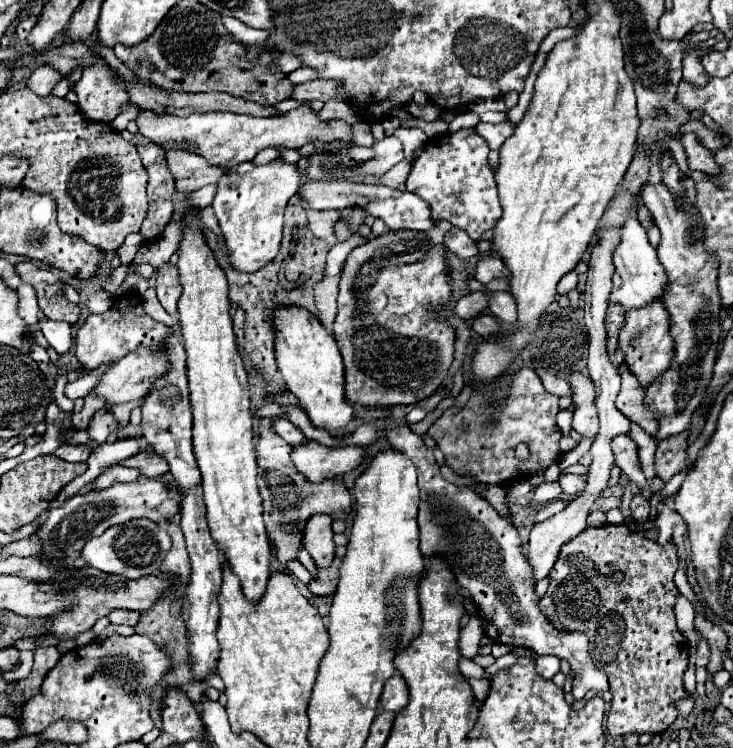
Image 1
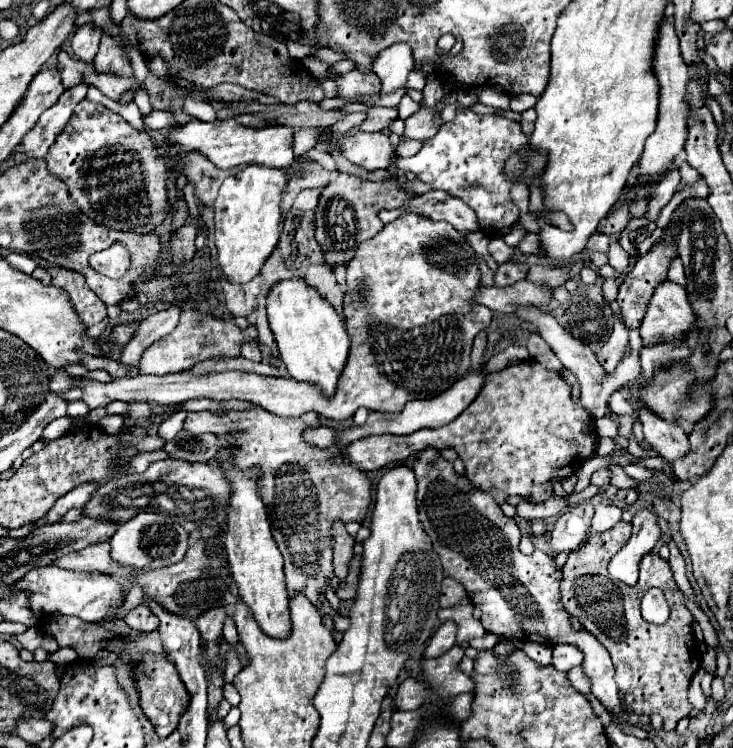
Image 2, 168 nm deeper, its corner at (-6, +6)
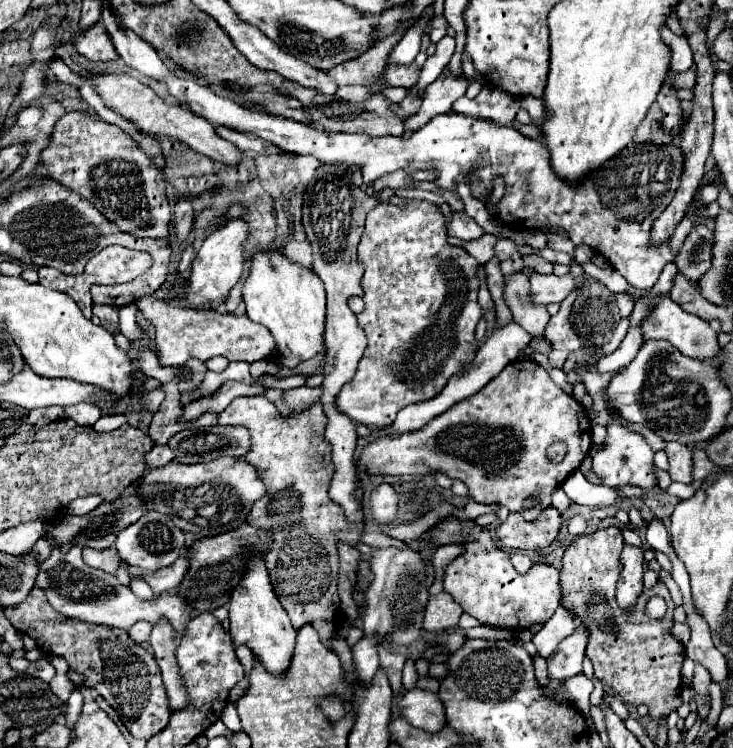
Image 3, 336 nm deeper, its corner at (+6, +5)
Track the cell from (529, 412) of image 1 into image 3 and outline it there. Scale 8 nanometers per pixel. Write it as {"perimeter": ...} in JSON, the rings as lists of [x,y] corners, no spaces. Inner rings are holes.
{"perimeter":[[[518,359],[476,395],[456,403],[420,431],[382,437],[366,445],[358,465],[374,475],[444,473],[450,479],[464,481],[474,501],[498,503],[534,521],[552,505],[552,491],[578,469],[590,445],[590,419],[584,407],[564,393],[538,363]],[[554,441],[568,445],[568,455],[558,465],[546,459],[546,449]],[[528,497],[540,497],[540,505],[524,509],[522,503]]]}

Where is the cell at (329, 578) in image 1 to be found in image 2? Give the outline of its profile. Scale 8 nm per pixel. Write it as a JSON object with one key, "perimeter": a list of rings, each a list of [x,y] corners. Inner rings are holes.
{"perimeter":[[[348,570],[346,578],[344,578],[344,580],[338,584],[338,588],[336,588],[336,596],[342,598],[342,600],[350,600],[350,598],[354,598],[356,582],[358,582],[358,572]]]}

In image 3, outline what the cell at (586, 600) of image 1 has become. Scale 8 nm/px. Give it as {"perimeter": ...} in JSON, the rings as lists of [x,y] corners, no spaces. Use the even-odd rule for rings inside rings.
{"perimeter":[[[618,527],[598,529],[594,533],[578,537],[562,557],[560,587],[562,607],[574,609],[576,617],[590,629],[590,641],[586,655],[594,665],[594,677],[628,705],[648,705],[652,719],[664,719],[668,713],[682,705],[680,701],[680,669],[684,661],[684,647],[668,633],[672,625],[674,603],[662,581],[638,597],[636,609],[626,613],[618,607],[614,591],[622,571],[620,553],[624,549],[622,531]],[[650,597],[662,597],[668,611],[662,619],[650,619],[646,615],[646,603]]]}

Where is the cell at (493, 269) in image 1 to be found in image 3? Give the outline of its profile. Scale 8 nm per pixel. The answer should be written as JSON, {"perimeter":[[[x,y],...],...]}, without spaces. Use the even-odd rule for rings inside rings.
{"perimeter":[[[516,273],[508,275],[506,279],[506,291],[504,299],[520,327],[524,327],[530,335],[544,339],[546,325],[550,321],[550,313],[546,307],[540,307],[532,303],[532,295],[528,295],[528,275],[526,273]]]}

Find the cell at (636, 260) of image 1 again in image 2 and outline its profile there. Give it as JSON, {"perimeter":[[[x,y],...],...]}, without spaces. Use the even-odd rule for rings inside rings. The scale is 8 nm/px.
{"perimeter":[[[664,280],[664,282],[660,282],[660,286],[656,286],[656,290],[652,294],[652,302],[648,302],[644,322],[638,330],[640,330],[640,336],[644,340],[644,346],[654,346],[660,342],[680,340],[692,328],[692,324],[694,324],[694,314],[692,314],[692,308],[688,304],[686,290],[676,282]]]}

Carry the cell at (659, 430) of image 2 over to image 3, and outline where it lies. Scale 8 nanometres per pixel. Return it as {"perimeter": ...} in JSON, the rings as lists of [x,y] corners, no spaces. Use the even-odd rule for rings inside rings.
{"perimeter":[[[668,443],[666,455],[670,459],[670,477],[678,483],[692,483],[692,451],[680,443]]]}

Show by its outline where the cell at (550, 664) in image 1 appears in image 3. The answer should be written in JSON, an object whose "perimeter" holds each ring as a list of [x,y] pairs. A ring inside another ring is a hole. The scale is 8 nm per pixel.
{"perimeter":[[[578,623],[574,633],[568,635],[556,651],[546,659],[548,661],[548,679],[566,681],[578,673],[582,673],[582,661],[588,645],[588,627]]]}

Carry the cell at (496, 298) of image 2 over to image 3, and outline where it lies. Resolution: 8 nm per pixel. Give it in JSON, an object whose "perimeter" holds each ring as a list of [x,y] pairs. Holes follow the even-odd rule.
{"perimeter":[[[532,273],[530,275],[530,285],[532,285],[532,297],[536,303],[540,305],[548,305],[548,303],[562,303],[574,289],[584,287],[586,277],[572,277],[572,275],[564,275],[558,277],[554,273],[550,275],[540,275],[540,273]]]}

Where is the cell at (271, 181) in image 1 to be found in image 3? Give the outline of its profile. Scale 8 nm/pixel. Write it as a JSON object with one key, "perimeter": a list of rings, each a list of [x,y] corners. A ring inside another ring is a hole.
{"perimeter":[[[232,219],[224,227],[216,229],[212,235],[208,235],[208,239],[204,241],[202,249],[198,251],[198,255],[192,263],[188,285],[182,287],[178,297],[186,299],[194,307],[202,307],[216,299],[226,297],[228,291],[238,283],[238,279],[242,275],[242,267],[244,267],[242,249],[244,249],[246,237],[248,237],[248,223],[244,223],[242,219]]]}

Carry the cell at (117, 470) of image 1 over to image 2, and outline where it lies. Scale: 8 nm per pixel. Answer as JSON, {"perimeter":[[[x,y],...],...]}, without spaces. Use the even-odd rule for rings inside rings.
{"perimeter":[[[164,450],[136,454],[136,458],[132,458],[132,472],[144,472],[152,462],[156,462],[156,460],[164,460],[166,456],[168,456],[168,454],[166,454]]]}

